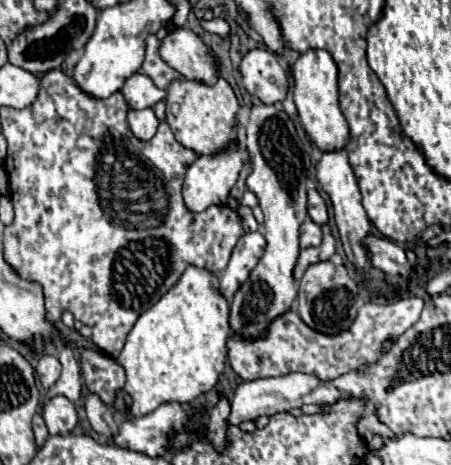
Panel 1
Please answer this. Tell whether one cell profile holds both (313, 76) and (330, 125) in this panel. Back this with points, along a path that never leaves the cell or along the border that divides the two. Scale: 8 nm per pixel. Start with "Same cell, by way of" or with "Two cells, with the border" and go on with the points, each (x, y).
Same cell, by way of (332, 123)

